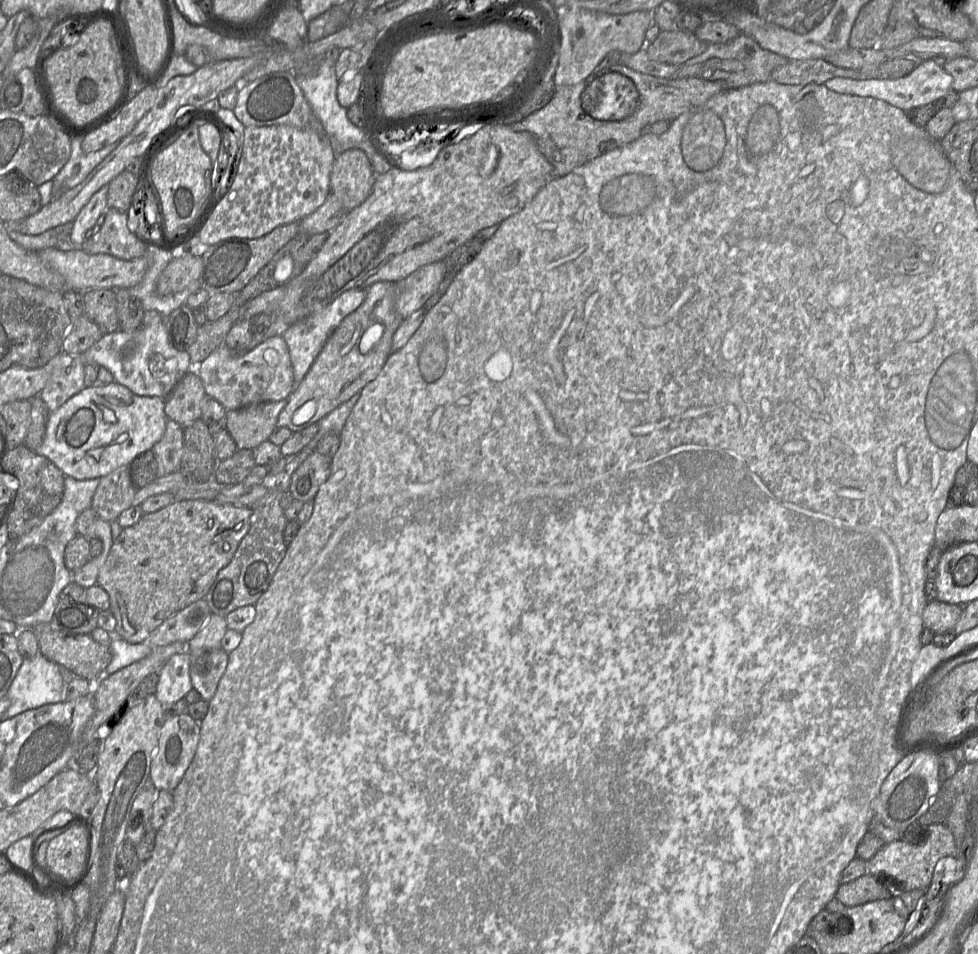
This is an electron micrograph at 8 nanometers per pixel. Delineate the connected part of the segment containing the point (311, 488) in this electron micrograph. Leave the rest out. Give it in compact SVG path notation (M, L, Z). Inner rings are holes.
M316 448L307 456L291 477L290 492L293 499L303 503L314 500L320 486L329 476L331 460L332 457Z

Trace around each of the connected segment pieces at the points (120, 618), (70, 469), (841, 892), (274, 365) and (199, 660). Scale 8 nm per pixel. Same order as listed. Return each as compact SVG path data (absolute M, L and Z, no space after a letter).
M176 500L156 512L143 514L135 525L124 528L113 541L97 582L108 593L109 611L117 621L113 636L133 644L146 642L166 619L205 598L218 572L230 563L249 531L251 513L251 508L216 501Z
M112 382L109 384L96 384L91 387L85 387L76 395L72 396L68 399L62 406L60 406L57 410L51 412L49 414L45 435L40 447L35 451L36 453L48 458L52 463L54 463L65 476L70 476L77 480L87 480L87 479L95 479L102 478L111 472L115 471L120 467L128 467L130 463L140 454L152 450L153 446L160 441L162 438L166 424L168 421L167 416L165 415L165 399L161 397L147 397L147 396L139 396L134 394L128 388L116 383Z
M866 873L851 882L841 884L835 894L835 899L846 907L853 907L889 896L891 896L891 891L887 884Z
M282 335L269 337L250 351L232 351L223 344L192 369L201 379L206 397L218 401L226 411L287 400L294 390L289 350Z
M222 648L199 649L188 652L190 657L190 677L193 688L199 692L201 699L209 702L216 693L218 684L226 670L229 654Z

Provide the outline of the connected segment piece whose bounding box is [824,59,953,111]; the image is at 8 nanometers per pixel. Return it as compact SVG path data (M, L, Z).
M928 59L920 63L911 73L898 79L858 80L846 77L834 77L827 80L825 86L837 93L873 97L883 100L903 111L932 104L948 94L952 88L953 78L942 67L942 60Z

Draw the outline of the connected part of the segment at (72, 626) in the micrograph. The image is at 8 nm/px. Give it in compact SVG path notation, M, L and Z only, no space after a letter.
M74 582L66 586L59 595L53 618L49 625L65 634L91 635L98 627L98 611L91 606L86 597L86 589Z

